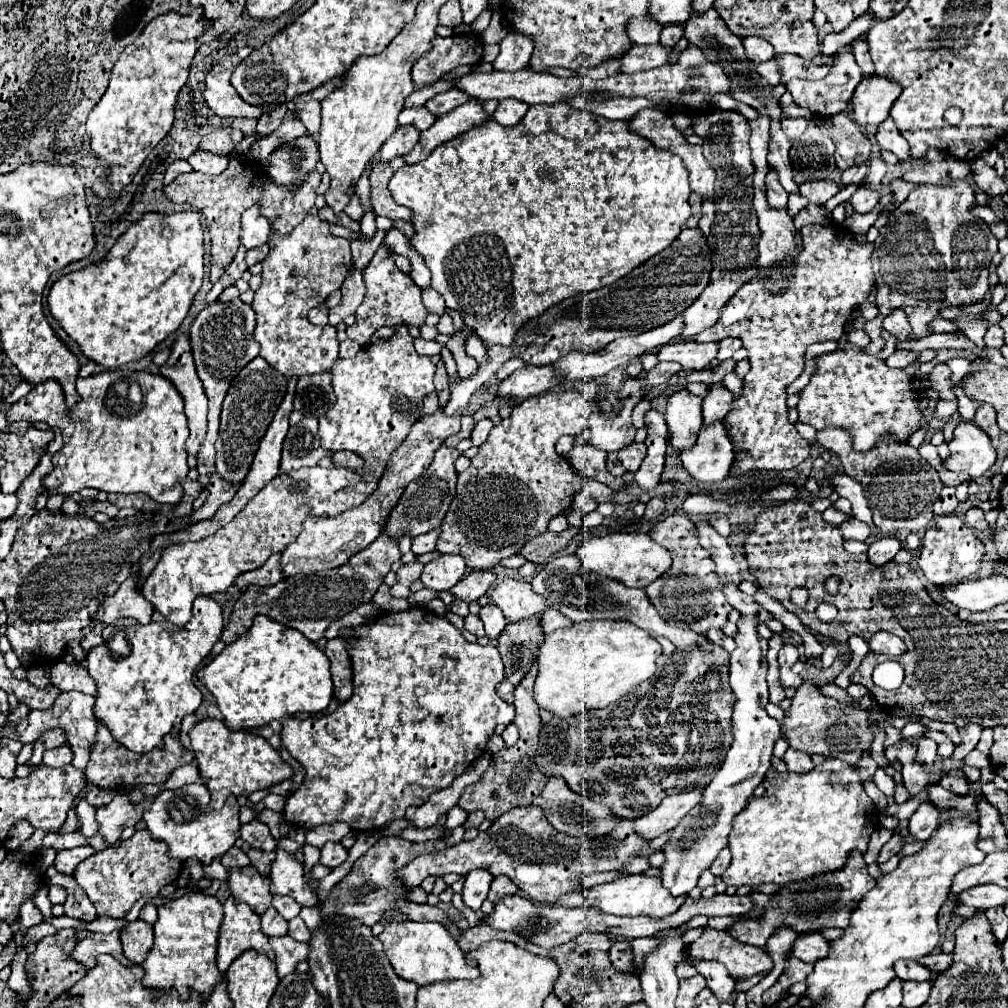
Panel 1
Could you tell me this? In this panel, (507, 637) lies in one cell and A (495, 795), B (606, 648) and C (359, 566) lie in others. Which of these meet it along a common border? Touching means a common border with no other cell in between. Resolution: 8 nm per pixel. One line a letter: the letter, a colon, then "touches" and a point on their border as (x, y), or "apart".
A: touches (521, 680)
B: touches (542, 643)
C: apart

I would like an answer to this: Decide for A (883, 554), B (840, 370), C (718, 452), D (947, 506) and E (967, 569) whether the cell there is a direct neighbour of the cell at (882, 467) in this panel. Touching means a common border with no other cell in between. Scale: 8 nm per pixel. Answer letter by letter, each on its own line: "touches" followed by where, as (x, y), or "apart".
A: touches (887, 534)
B: touches (852, 439)
C: apart
D: touches (936, 500)
E: touches (929, 524)

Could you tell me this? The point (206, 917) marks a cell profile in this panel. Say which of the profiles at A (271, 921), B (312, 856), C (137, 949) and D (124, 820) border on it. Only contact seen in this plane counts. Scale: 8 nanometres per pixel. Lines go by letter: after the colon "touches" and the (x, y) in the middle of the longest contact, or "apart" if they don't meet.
A: apart
B: apart
C: touches (152, 944)
D: apart

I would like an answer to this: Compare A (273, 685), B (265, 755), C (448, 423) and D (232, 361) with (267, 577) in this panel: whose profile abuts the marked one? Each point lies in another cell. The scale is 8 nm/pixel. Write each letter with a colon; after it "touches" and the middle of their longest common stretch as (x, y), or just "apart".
A: apart
B: apart
C: touches (281, 565)
D: apart

